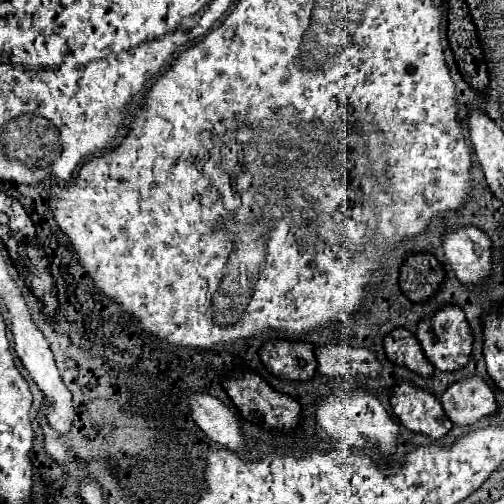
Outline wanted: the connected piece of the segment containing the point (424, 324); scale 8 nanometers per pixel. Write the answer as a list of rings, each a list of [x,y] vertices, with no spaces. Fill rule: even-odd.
[[[446,304],[442,308],[438,308],[434,314],[430,314],[430,318],[422,318],[418,322],[416,336],[422,344],[426,358],[430,360],[430,364],[434,368],[450,372],[450,370],[458,370],[460,366],[464,366],[468,362],[468,356],[472,350],[472,334],[470,334],[470,326],[468,326],[460,306]]]

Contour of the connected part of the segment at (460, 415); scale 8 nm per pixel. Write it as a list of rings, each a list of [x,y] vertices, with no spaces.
[[[478,374],[450,384],[440,402],[446,416],[458,426],[470,426],[478,418],[494,414],[498,408],[492,388]]]

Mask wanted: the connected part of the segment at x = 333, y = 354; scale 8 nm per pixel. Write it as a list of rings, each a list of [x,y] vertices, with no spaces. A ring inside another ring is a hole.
[[[322,344],[314,354],[318,360],[318,370],[328,378],[374,376],[378,372],[376,356],[362,346]]]

